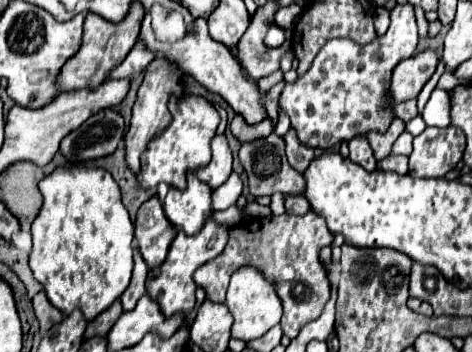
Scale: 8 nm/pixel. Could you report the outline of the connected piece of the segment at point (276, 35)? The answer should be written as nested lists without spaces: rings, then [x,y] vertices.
[[[272,25],[270,33],[266,33],[266,45],[274,47],[274,45],[282,45],[286,39],[286,29],[280,25]]]

